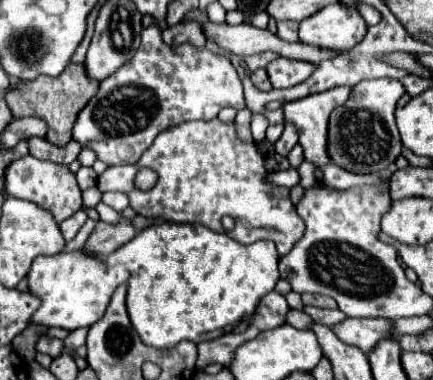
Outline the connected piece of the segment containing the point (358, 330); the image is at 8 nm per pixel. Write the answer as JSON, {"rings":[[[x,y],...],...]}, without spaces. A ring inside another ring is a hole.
{"rings":[[[347,317],[341,323],[331,327],[333,333],[337,333],[337,337],[343,343],[355,345],[359,347],[363,353],[369,353],[381,339],[393,335],[393,325],[391,321],[385,319],[355,319],[355,317]]]}

